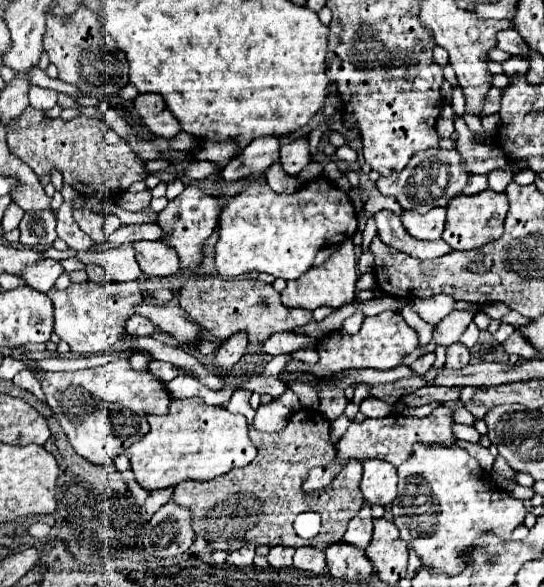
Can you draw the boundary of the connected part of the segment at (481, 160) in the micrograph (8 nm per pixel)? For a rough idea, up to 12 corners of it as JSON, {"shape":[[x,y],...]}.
{"shape":[[453,114],[457,150],[467,172],[489,174],[507,166],[493,144],[479,144]]}

